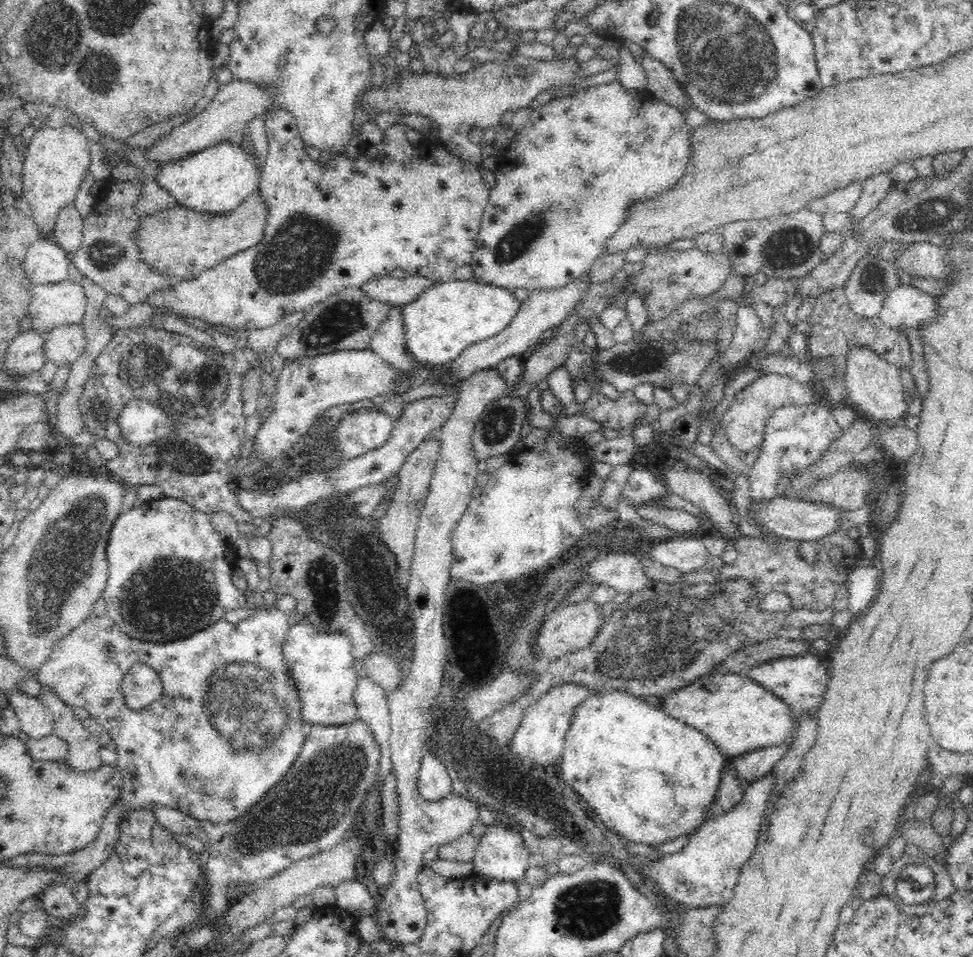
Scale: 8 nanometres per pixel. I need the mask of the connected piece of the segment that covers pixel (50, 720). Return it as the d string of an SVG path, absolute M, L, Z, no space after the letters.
M14 690L9 700L24 738L40 739L54 732L55 716L44 703L40 703L40 698Z

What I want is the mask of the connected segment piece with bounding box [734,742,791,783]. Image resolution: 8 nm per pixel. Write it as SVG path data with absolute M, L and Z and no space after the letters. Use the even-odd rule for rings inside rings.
M791 742L782 743L777 747L766 747L755 751L750 751L734 758L734 766L738 776L744 778L748 783L752 783L766 774L772 772L787 750L791 747Z

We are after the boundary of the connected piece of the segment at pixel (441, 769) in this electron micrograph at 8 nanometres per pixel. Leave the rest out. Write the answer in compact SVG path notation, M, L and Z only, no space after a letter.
M432 754L422 758L418 774L418 791L429 801L447 800L452 794L452 778L444 764Z

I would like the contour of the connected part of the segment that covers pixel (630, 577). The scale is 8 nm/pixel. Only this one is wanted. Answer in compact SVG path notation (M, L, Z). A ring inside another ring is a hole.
M638 552L602 554L586 570L585 578L594 584L608 585L616 592L634 594L644 588L650 575L644 570Z

